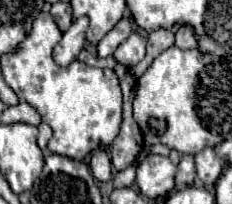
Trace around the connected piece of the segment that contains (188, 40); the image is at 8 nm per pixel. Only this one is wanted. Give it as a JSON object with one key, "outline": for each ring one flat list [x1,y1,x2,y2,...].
{"outline":[[178,28,176,32,176,46,178,48,196,48,196,36,190,28]]}

